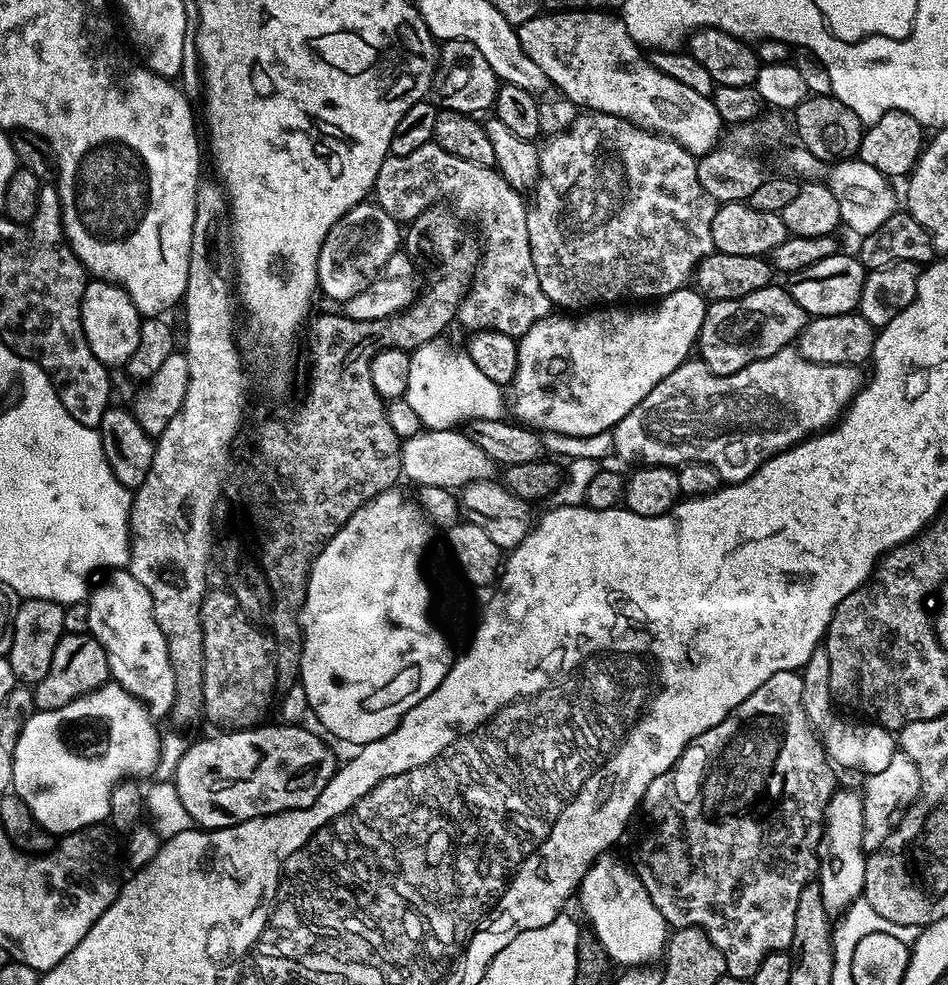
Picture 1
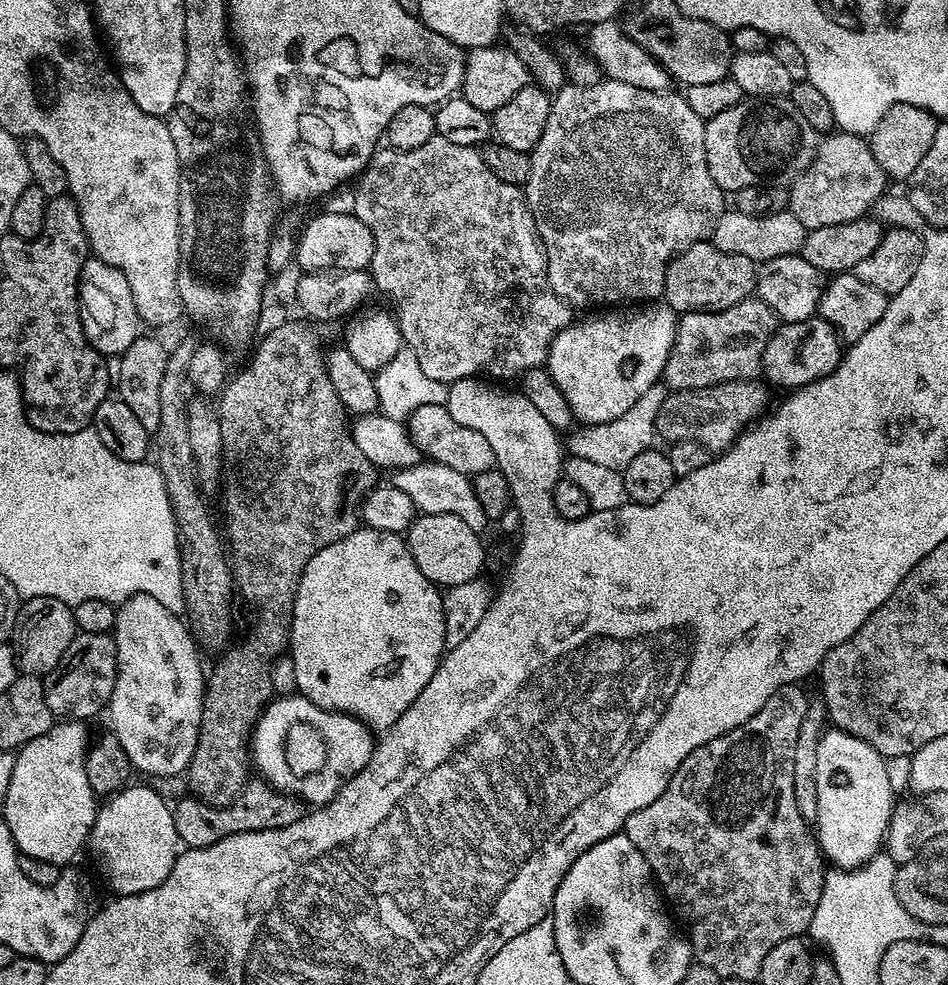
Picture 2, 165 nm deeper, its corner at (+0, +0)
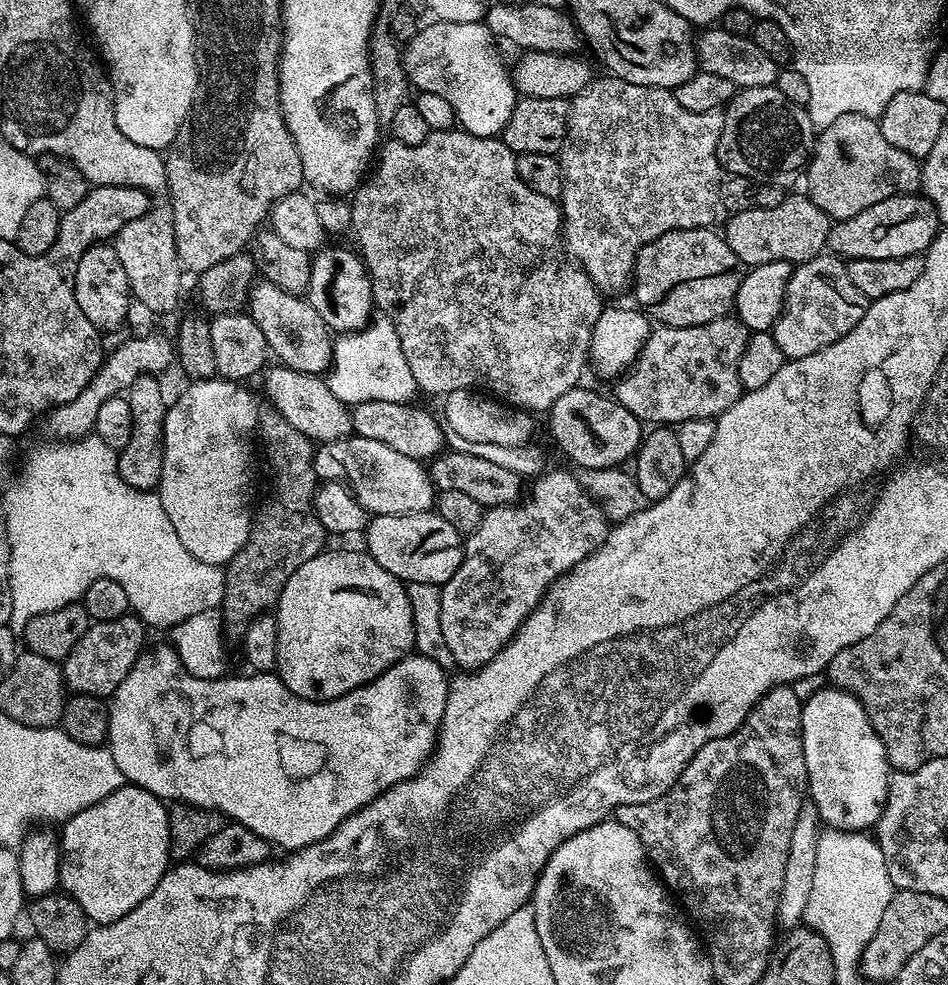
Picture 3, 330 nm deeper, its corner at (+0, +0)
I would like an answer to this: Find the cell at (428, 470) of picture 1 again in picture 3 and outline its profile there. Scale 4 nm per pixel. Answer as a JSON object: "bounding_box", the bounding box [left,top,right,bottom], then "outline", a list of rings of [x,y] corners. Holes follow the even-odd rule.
{"bounding_box":[264,366,352,442],"outline":[[[283,366],[269,367],[264,380],[264,392],[268,395],[271,407],[286,423],[294,426],[313,442],[341,440],[352,432],[352,413],[349,405],[344,404],[328,389],[327,383],[314,373],[299,373]]]}

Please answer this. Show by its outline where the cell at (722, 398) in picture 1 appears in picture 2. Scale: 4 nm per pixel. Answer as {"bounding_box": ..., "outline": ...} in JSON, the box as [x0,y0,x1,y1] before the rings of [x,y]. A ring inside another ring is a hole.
{"bounding_box":[657,378,769,454],"outline":[[[749,378],[689,392],[672,392],[657,416],[657,433],[668,442],[689,440],[701,443],[712,454],[719,454],[731,446],[745,428],[765,415],[769,407],[767,390],[759,379]]]}

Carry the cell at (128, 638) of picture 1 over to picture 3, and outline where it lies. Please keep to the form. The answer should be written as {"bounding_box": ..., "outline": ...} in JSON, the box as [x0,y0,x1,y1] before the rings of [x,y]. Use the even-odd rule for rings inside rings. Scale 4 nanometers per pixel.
{"bounding_box":[106,642,450,850],"outline":[[[164,642],[157,648],[145,647],[134,666],[130,666],[130,674],[122,678],[122,686],[118,686],[108,705],[106,747],[112,752],[114,762],[118,762],[118,770],[122,770],[125,781],[165,802],[191,804],[192,807],[202,808],[206,812],[219,812],[231,823],[246,826],[246,830],[254,830],[254,834],[258,834],[277,849],[295,850],[310,846],[314,842],[322,842],[327,836],[334,834],[336,827],[355,814],[359,808],[365,808],[371,800],[377,800],[387,788],[393,788],[398,782],[409,780],[416,775],[436,750],[436,733],[442,722],[442,714],[446,710],[450,676],[444,666],[432,661],[430,657],[419,654],[404,656],[397,664],[387,668],[378,679],[333,700],[298,698],[298,694],[287,688],[275,671],[252,672],[247,675],[236,676],[233,680],[199,680],[184,669],[184,664],[171,643]]]}

